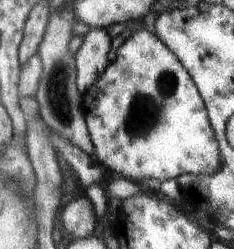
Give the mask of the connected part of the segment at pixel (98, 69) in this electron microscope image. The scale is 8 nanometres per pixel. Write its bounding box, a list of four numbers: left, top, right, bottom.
[74,29,112,93]

